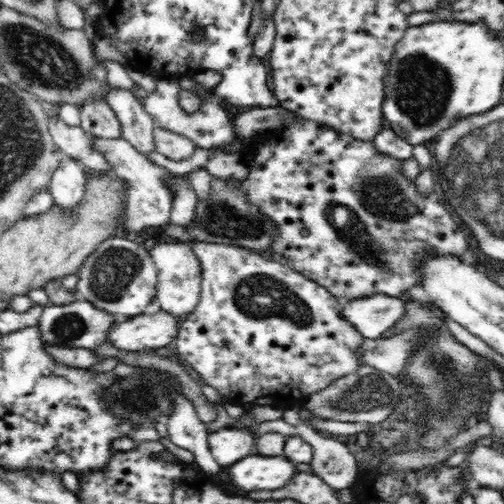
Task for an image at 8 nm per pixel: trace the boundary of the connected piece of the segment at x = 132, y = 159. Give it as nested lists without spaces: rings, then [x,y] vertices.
[[[92,135],[94,149],[104,153],[106,161],[112,165],[114,176],[121,178],[126,186],[126,218],[125,227],[128,232],[144,232],[145,229],[162,227],[171,218],[174,192],[166,178],[170,176],[168,169],[155,164],[140,154],[127,140],[120,138],[96,138]]]

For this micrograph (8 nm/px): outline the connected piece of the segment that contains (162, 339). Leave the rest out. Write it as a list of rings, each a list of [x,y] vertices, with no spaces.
[[[161,310],[152,315],[140,314],[118,320],[110,328],[107,342],[126,352],[173,346],[180,332],[181,319]]]

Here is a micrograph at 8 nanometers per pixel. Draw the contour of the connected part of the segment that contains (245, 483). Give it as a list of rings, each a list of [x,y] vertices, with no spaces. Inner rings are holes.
[[[248,455],[228,467],[230,484],[244,491],[282,488],[297,470],[284,456]]]

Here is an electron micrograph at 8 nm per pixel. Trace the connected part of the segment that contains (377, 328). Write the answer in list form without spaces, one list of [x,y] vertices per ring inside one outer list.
[[[376,294],[342,301],[341,313],[365,340],[382,339],[404,314],[404,303],[403,297]]]

